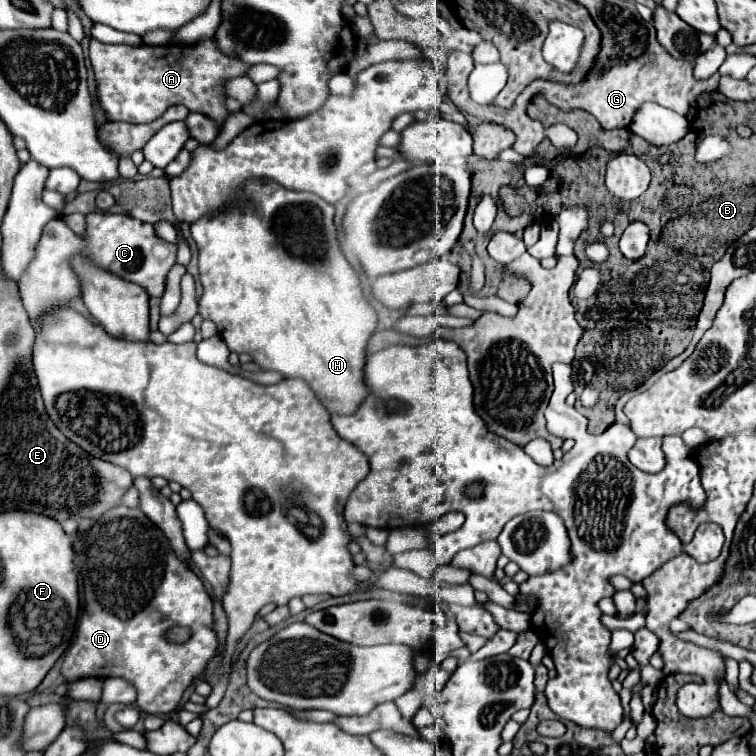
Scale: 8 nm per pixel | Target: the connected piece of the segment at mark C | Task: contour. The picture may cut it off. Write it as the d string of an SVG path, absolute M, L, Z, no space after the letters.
M88 213L84 235L76 235L62 219L48 221L42 239L36 247L36 255L20 277L22 301L30 319L34 319L36 329L42 315L66 307L72 303L72 299L78 299L82 295L78 273L74 273L74 267L70 263L76 255L90 259L98 269L104 269L126 281L142 285L152 297L162 297L166 275L176 263L176 245L162 241L154 233L152 225L118 213Z

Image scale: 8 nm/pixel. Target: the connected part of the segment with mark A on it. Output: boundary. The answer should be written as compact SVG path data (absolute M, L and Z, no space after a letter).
M90 39L90 63L96 77L98 103L106 111L108 121L126 121L126 123L152 123L158 119L170 105L186 105L190 111L214 117L222 121L222 107L226 93L222 91L222 83L244 75L248 69L246 63L226 57L218 51L214 39L206 39L196 45L106 45L96 39Z

